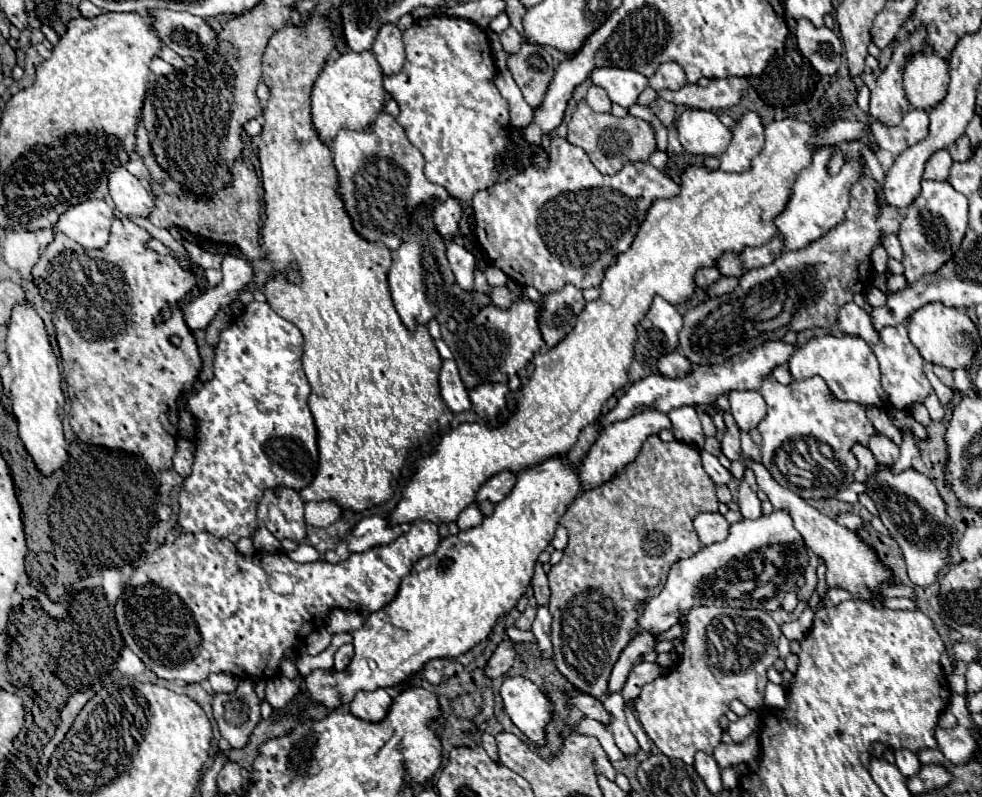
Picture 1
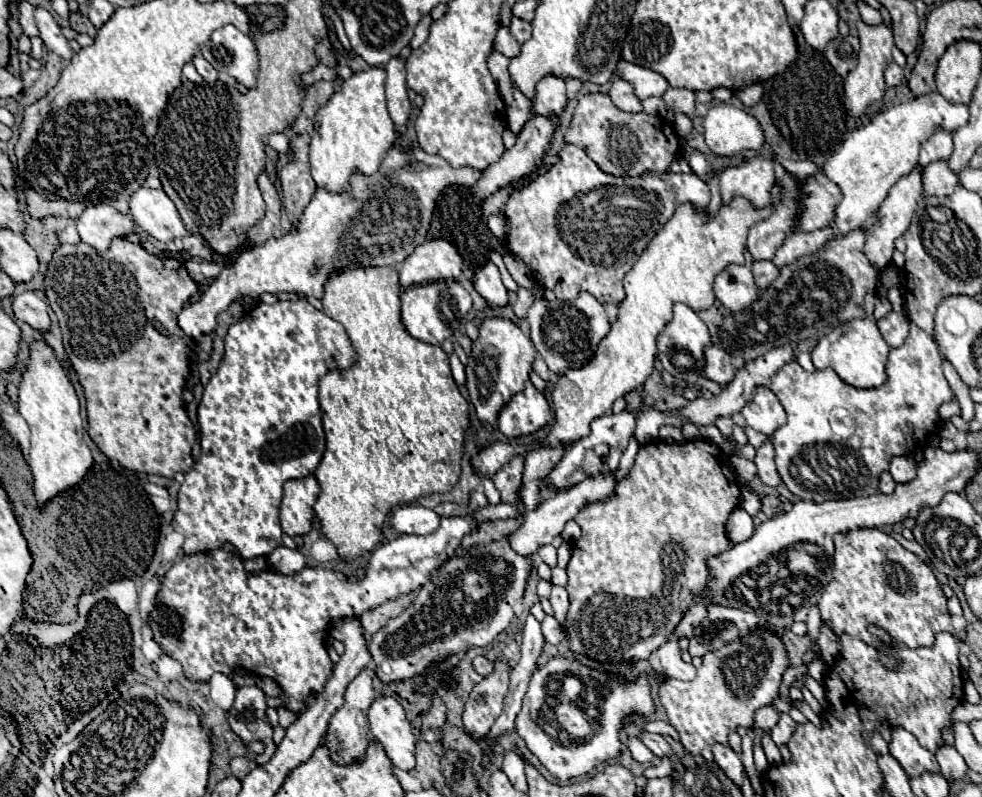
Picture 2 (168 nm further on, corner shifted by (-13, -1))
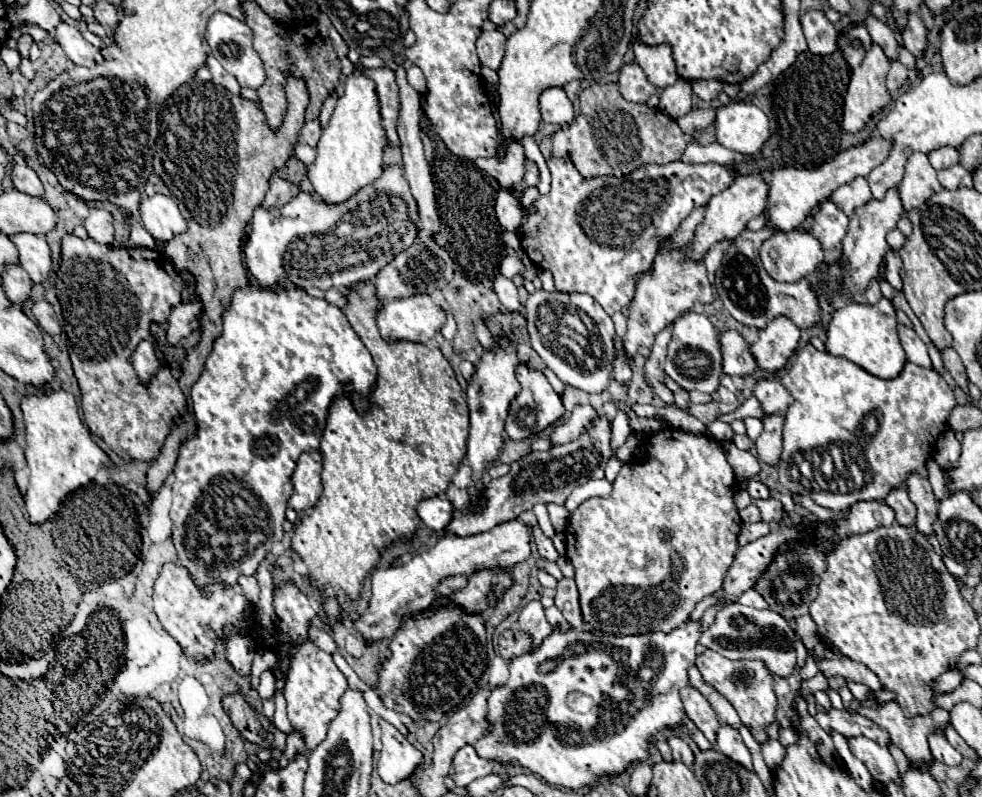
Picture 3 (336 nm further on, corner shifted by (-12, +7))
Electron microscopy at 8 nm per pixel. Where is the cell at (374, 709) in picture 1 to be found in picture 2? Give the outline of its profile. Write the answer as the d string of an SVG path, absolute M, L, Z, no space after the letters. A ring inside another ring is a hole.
M377 696L369 708L369 722L373 738L383 746L391 764L399 770L413 770L417 738L401 704L389 696Z

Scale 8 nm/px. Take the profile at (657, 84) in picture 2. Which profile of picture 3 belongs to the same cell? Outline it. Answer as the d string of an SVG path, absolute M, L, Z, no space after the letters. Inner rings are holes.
M634 42L634 62L644 70L648 82L656 88L672 86L678 80L676 64L672 58L672 50L668 44L662 46L644 46Z

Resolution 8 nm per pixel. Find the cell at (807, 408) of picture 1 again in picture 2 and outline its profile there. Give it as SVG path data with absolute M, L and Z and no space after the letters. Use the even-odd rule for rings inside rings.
M909 324L909 336L905 344L889 352L889 378L879 388L857 390L855 386L841 382L835 370L805 372L795 360L783 366L773 376L769 388L783 404L787 412L787 424L777 428L771 440L775 446L777 470L789 492L813 502L845 498L841 492L811 492L793 480L789 472L789 458L799 454L799 450L809 444L843 444L851 448L857 460L857 476L853 476L855 482L851 488L847 488L847 494L869 496L879 492L879 474L889 470L891 458L911 454L919 448L917 434L935 434L937 424L941 426L939 406L953 398L953 392L943 376L941 362L943 358L935 340L919 326Z

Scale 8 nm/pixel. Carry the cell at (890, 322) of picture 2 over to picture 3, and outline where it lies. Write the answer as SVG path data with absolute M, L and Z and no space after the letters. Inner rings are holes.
M898 324L896 330L898 330L898 338L900 338L900 344L902 344L908 360L914 362L914 364L918 364L918 366L926 366L926 368L932 366L928 350L926 350L924 342L916 336L916 332L912 328L904 326L904 324Z

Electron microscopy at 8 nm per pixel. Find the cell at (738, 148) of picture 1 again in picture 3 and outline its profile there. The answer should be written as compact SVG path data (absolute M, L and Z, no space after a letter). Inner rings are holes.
M762 174L736 176L734 182L726 190L722 190L720 194L714 194L710 198L710 202L706 204L706 216L704 216L702 224L696 228L696 236L690 242L688 256L694 260L704 258L704 254L710 250L710 246L714 242L724 240L724 238L736 238L746 228L748 220L752 220L764 212L766 198L768 198L768 184Z

